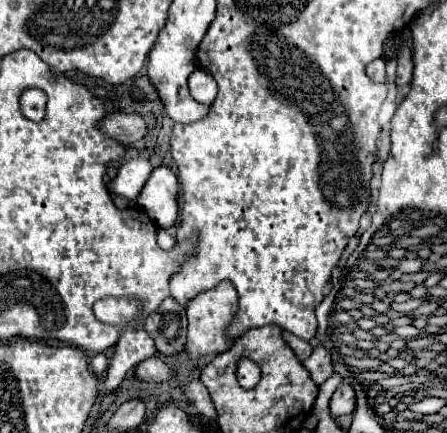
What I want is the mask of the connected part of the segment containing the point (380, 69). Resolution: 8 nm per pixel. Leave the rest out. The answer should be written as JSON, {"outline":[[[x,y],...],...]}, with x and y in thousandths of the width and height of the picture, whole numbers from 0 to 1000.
{"outline":[[[839,136],[834,145],[826,145],[821,150],[821,173],[839,192],[861,192],[861,141],[857,136]]]}

